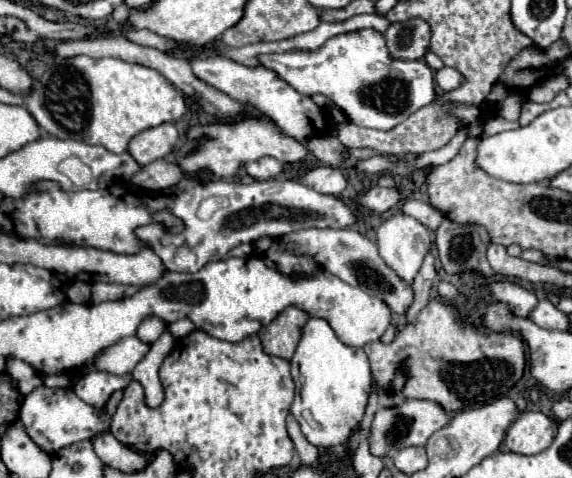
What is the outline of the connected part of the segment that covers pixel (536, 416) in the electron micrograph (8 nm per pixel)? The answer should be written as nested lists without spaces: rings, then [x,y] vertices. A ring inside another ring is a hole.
[[[522,412],[506,432],[504,444],[516,454],[538,454],[554,440],[554,422],[542,412]]]

